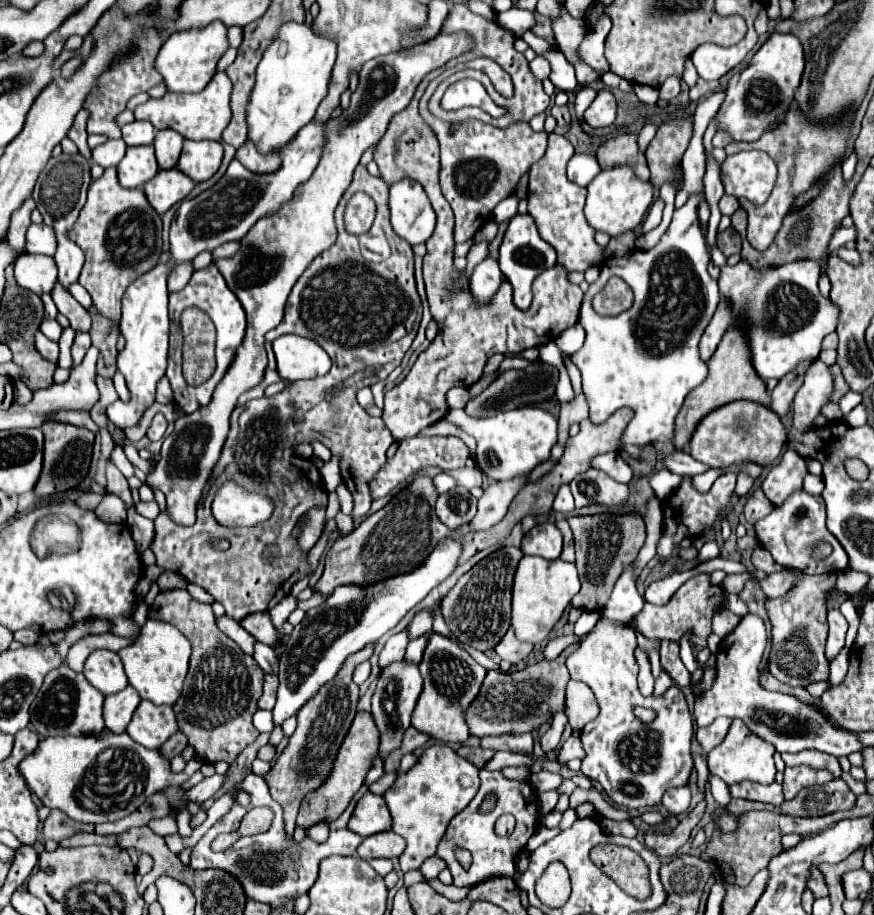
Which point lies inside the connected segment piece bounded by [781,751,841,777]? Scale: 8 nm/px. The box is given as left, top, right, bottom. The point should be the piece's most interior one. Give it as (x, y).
(815, 759)

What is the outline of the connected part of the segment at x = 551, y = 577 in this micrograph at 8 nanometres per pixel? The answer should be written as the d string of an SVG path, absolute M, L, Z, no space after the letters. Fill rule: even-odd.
M525 555L519 561L513 585L511 627L515 629L517 639L529 643L543 643L577 591L579 591L579 575L575 563L567 563L563 559L547 561L543 557Z

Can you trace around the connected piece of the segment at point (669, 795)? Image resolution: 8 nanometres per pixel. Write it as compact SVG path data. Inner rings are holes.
M687 785L685 787L673 787L663 795L663 807L673 815L687 811L689 803L691 803L691 791Z

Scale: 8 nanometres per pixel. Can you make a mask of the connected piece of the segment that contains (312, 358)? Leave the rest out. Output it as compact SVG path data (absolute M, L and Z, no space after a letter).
M283 335L273 341L273 351L277 357L277 371L285 381L313 379L325 375L331 369L329 355L313 339L299 335Z

